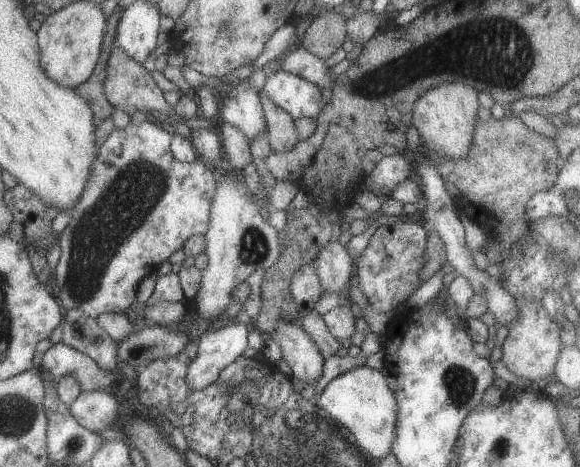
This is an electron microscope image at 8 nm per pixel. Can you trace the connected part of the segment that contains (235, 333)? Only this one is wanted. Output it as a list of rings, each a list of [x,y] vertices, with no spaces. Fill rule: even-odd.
[[[233,323],[222,329],[210,329],[196,343],[196,355],[187,367],[186,384],[193,391],[203,391],[218,380],[224,367],[239,359],[247,349],[251,326]]]

